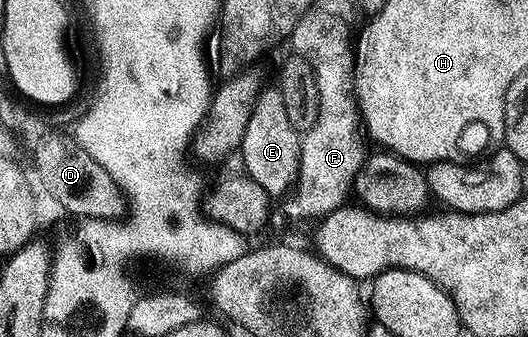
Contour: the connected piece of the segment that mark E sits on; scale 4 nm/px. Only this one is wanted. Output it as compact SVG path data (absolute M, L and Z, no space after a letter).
M275 86L266 87L255 102L251 110L251 122L247 122L247 130L243 134L240 156L245 163L244 175L259 182L271 198L284 197L291 186L296 185L297 172L301 168L301 136L287 119L281 92Z

